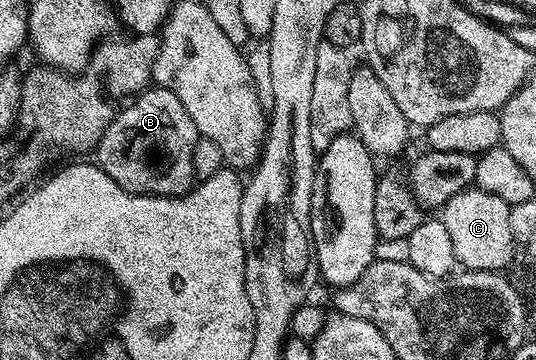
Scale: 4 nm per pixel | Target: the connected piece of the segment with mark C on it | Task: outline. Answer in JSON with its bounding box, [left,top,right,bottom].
[441,186,517,272]

